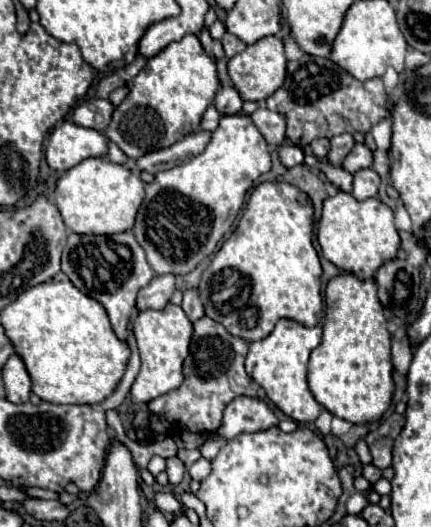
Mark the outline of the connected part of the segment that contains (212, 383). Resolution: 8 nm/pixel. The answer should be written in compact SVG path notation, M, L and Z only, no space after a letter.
M203 316L193 326L195 326L191 340L193 356L191 358L187 356L187 360L183 362L183 376L185 376L183 384L177 390L167 392L157 400L151 400L149 412L163 416L167 422L173 424L175 430L183 428L189 432L207 434L207 432L215 432L221 426L223 410L233 398L239 396L257 398L259 386L245 372L243 362L249 344L243 338L231 336L219 322L211 320L209 316Z

